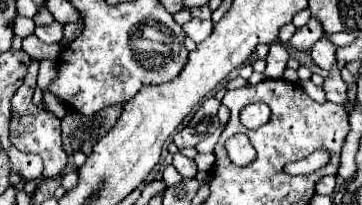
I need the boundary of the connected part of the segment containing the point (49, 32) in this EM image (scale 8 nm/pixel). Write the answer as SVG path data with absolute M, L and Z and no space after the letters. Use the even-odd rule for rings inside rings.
M53 21L49 25L43 27L35 27L35 35L43 41L43 43L59 43L63 37L63 23Z

